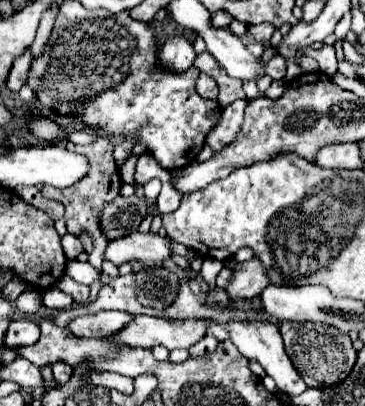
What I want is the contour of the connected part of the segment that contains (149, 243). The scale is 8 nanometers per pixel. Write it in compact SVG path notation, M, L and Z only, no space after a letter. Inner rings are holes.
M132 233L128 237L120 237L116 241L108 241L104 259L114 265L124 263L160 263L170 257L168 237L160 237L154 233Z

